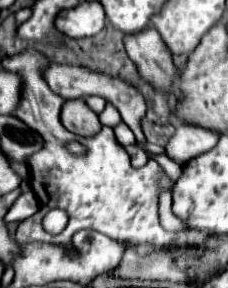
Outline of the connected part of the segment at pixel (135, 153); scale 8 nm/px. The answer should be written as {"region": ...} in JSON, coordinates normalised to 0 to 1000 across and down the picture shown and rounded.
{"region":[[[596,500],[588,507],[544,507],[544,521],[561,528],[570,563],[579,563],[588,583],[614,583],[614,576],[632,576],[649,563],[649,528],[623,521],[614,507],[596,507]]]}

